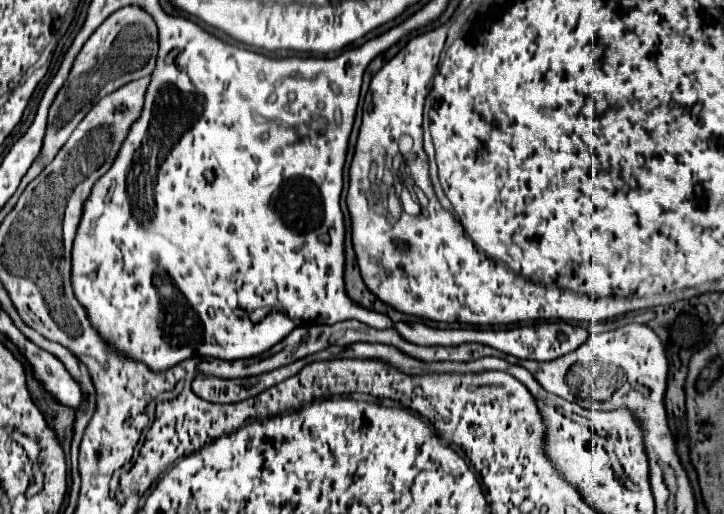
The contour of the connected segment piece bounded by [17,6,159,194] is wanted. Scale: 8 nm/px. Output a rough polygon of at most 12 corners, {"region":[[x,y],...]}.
{"region":[[141,6],[113,12],[79,52],[53,102],[43,172],[103,96],[151,76],[157,24]]}

